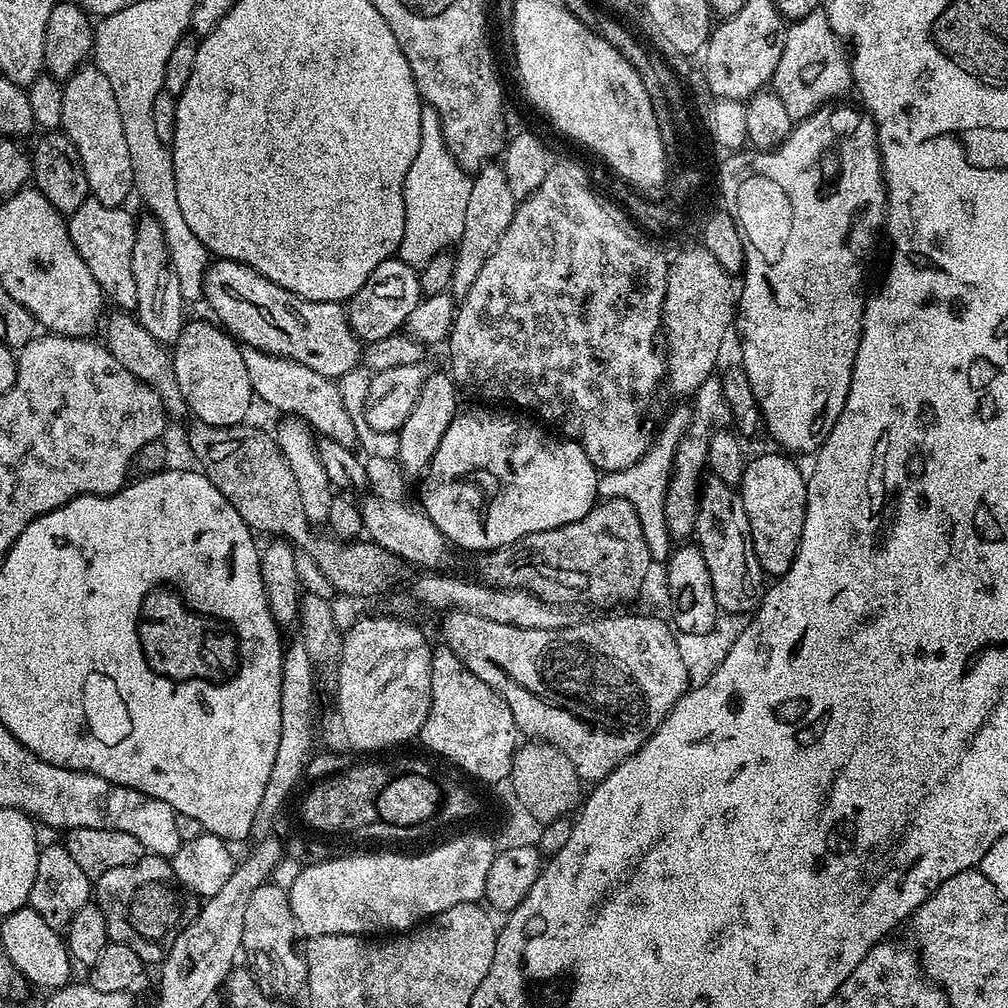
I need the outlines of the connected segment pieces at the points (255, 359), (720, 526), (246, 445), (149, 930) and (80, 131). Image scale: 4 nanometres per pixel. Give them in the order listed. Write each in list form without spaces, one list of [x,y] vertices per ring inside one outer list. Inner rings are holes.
[[[242,347],[242,362],[246,362],[250,386],[259,403],[261,400],[262,403],[277,408],[280,414],[299,416],[311,425],[313,432],[338,442],[341,448],[352,448],[357,443],[355,424],[343,405],[342,394],[333,377],[318,374],[318,370],[302,366],[302,362],[269,356],[257,348]]]
[[[714,475],[703,481],[700,489],[700,505],[696,515],[694,540],[702,558],[710,570],[710,582],[714,586],[717,609],[724,612],[755,613],[766,591],[766,574],[760,568],[752,549],[750,522],[742,506],[739,491],[733,485],[722,482]]]
[[[193,419],[188,428],[188,446],[207,479],[241,514],[255,533],[285,538],[309,555],[339,595],[370,598],[388,591],[408,571],[405,560],[369,540],[341,541],[333,536],[322,538],[306,518],[302,496],[275,439],[250,424],[216,427]]]
[[[145,854],[141,860],[130,866],[106,870],[106,874],[102,874],[94,882],[94,903],[99,906],[106,918],[109,941],[130,946],[130,950],[134,950],[134,954],[138,954],[138,958],[142,958],[148,966],[159,965],[174,945],[175,939],[191,923],[194,917],[194,905],[192,906],[191,902],[193,903],[189,893],[176,881],[171,859],[163,856]]]
[[[85,63],[75,74],[63,81],[62,114],[60,128],[74,142],[78,149],[78,158],[82,158],[82,170],[86,170],[86,182],[91,199],[102,202],[102,206],[118,208],[127,205],[128,195],[131,197],[136,182],[134,158],[126,147],[126,133],[122,131],[122,114],[118,114],[118,98],[114,98],[114,86],[110,86],[110,78],[96,68],[95,63]]]

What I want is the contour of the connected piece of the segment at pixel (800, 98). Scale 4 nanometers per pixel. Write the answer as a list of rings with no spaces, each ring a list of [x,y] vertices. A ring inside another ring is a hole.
[[[817,10],[806,14],[806,18],[793,20],[787,25],[784,34],[784,45],[782,46],[782,58],[778,58],[778,70],[774,70],[771,91],[778,94],[782,100],[782,106],[786,108],[786,114],[792,116],[793,121],[805,120],[811,112],[824,107],[829,102],[839,101],[853,87],[852,65],[850,63],[849,53],[845,45],[837,39],[834,34],[828,14],[823,10]]]

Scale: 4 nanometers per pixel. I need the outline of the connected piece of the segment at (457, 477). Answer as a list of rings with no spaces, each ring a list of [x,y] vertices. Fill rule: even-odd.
[[[480,406],[484,408],[464,408],[461,407],[459,411],[456,413],[456,417],[450,422],[450,426],[446,426],[446,434],[442,434],[442,442],[438,442],[438,450],[434,454],[434,458],[431,462],[428,463],[428,467],[426,471],[423,473],[422,481],[424,480],[424,485],[420,488],[420,500],[419,503],[422,505],[422,511],[424,511],[428,517],[434,522],[434,526],[438,526],[438,530],[441,534],[446,537],[453,545],[456,544],[460,548],[469,548],[472,552],[480,552],[479,554],[487,554],[489,552],[493,552],[495,548],[505,548],[507,544],[513,544],[514,542],[518,542],[518,538],[522,538],[523,536],[529,536],[530,534],[538,534],[542,530],[554,530],[558,526],[566,526],[570,522],[578,522],[582,518],[586,518],[586,514],[589,512],[591,508],[598,502],[598,495],[596,490],[596,484],[598,479],[598,470],[594,465],[590,462],[590,458],[586,454],[586,450],[582,450],[582,446],[579,442],[570,440],[567,438],[561,438],[559,435],[553,434],[551,431],[545,430],[539,423],[531,424],[528,420],[519,420],[516,416],[507,416],[504,412],[491,412],[491,407],[488,406]]]

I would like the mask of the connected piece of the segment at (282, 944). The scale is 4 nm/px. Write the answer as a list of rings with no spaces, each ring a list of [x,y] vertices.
[[[267,882],[264,883],[260,886],[258,886],[258,888],[256,890],[254,890],[254,892],[252,893],[251,897],[250,897],[250,902],[247,903],[247,909],[246,909],[246,918],[243,919],[243,933],[242,933],[242,944],[243,944],[243,955],[246,956],[248,955],[248,964],[247,967],[249,969],[251,969],[251,971],[254,973],[257,981],[259,981],[259,983],[261,985],[263,985],[263,987],[265,989],[267,989],[267,991],[269,993],[271,993],[271,995],[273,997],[276,998],[285,998],[284,996],[296,996],[301,993],[303,993],[305,991],[305,989],[307,989],[308,986],[308,967],[305,966],[304,964],[304,958],[303,955],[301,955],[301,953],[298,951],[298,944],[297,944],[297,948],[296,948],[296,936],[298,937],[298,929],[296,927],[296,919],[294,918],[294,914],[292,913],[292,911],[290,910],[290,902],[288,901],[288,893],[287,891],[284,891],[283,889],[279,888],[278,885],[274,884],[273,882]]]

